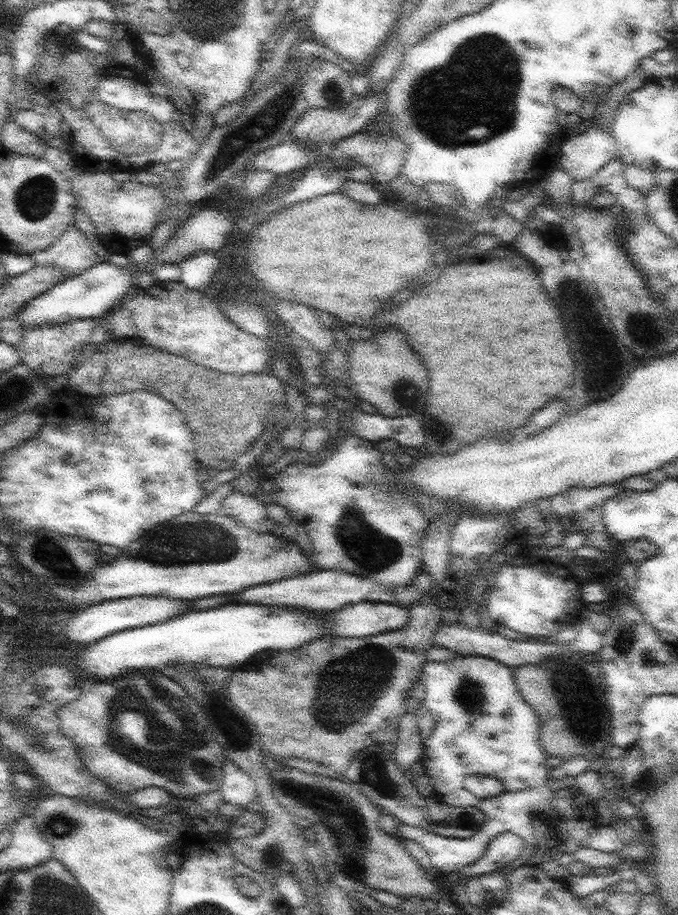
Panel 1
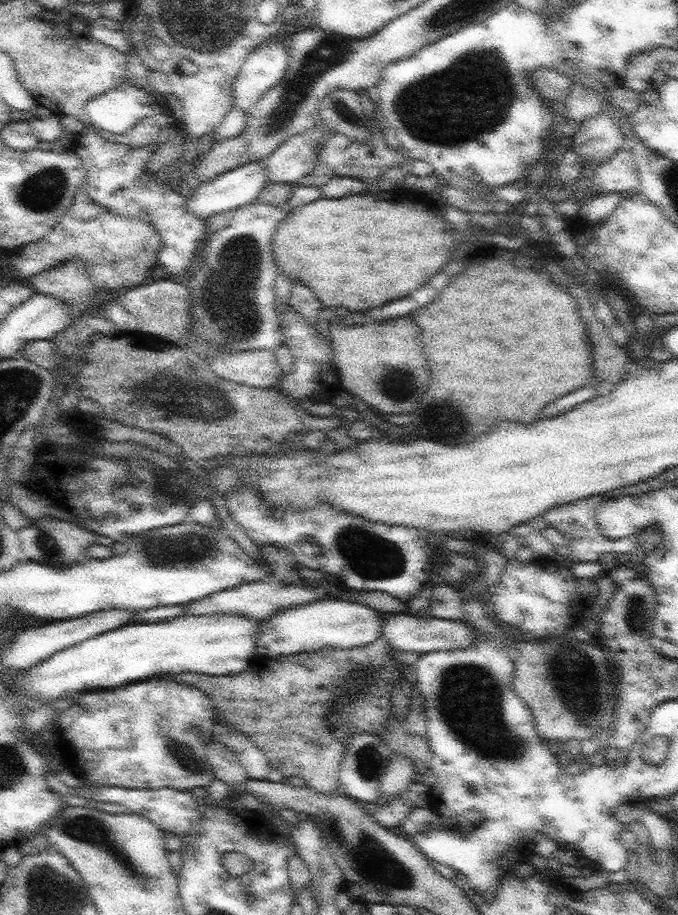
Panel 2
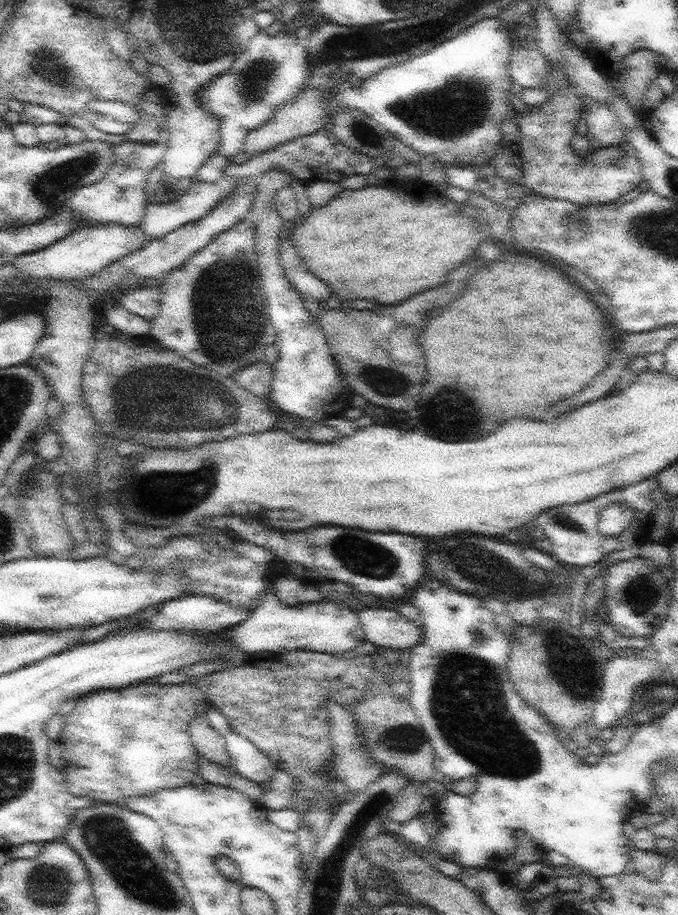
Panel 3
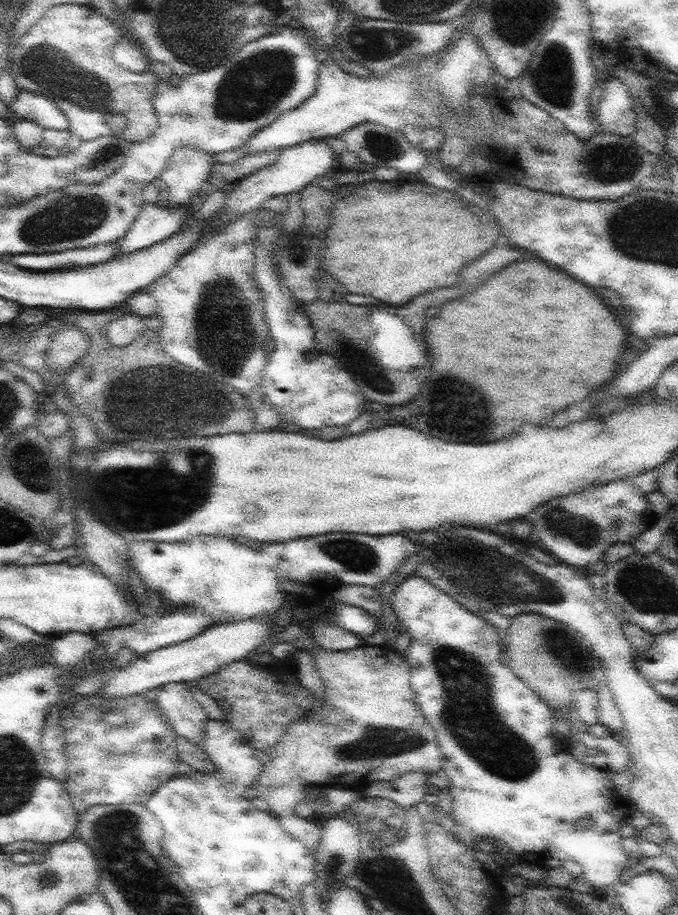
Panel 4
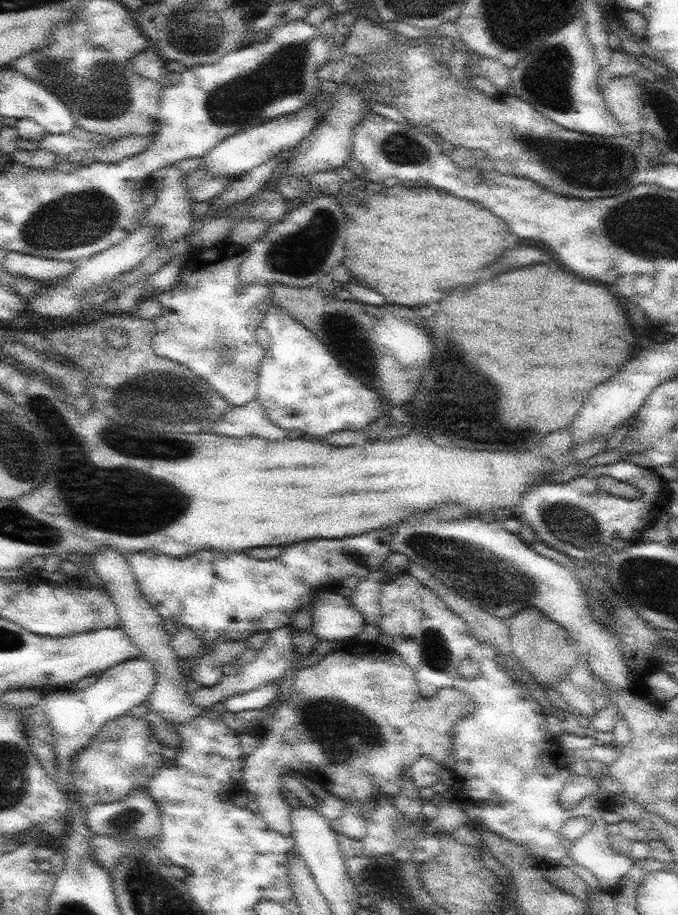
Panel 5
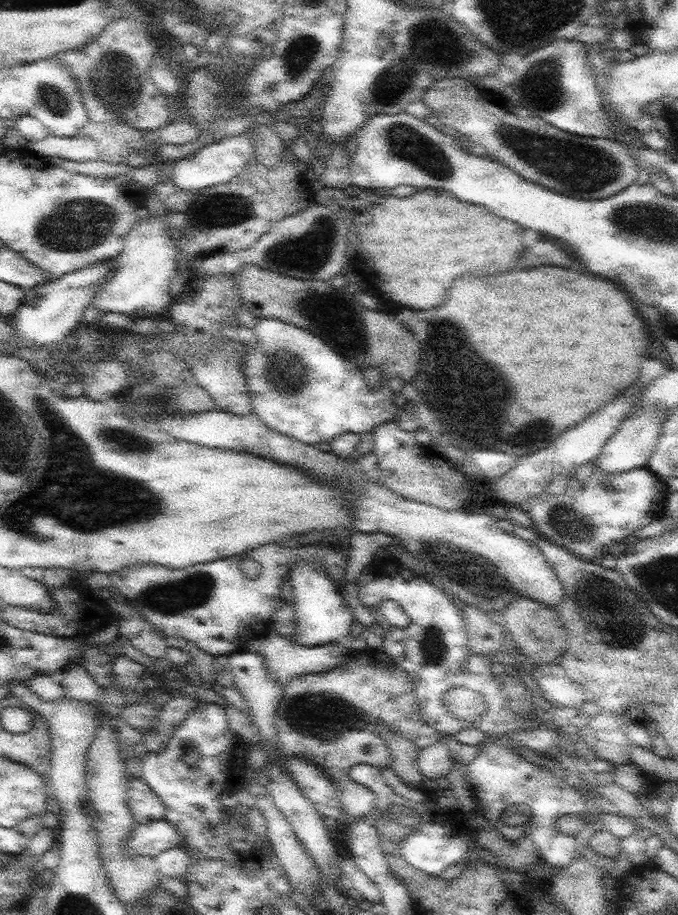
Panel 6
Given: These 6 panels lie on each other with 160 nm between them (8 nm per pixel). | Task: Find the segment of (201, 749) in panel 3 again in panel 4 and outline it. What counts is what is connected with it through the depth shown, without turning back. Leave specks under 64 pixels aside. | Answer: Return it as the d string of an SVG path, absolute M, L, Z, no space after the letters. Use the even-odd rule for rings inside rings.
M170 682L159 689L156 702L173 724L177 736L203 746L208 715L184 683Z

